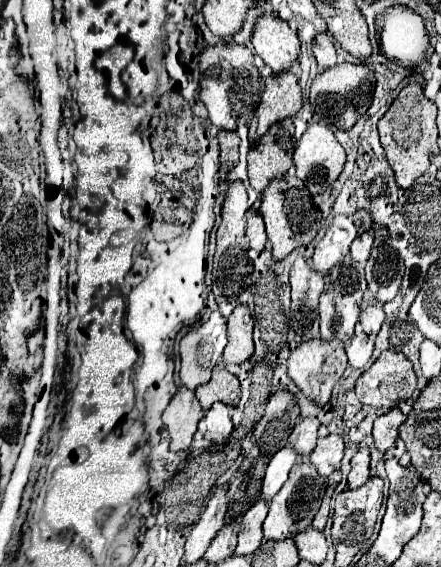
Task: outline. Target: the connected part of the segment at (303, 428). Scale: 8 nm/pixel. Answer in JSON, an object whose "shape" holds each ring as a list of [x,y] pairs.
{"shape":[[[300,419],[294,425],[290,433],[290,445],[300,457],[308,457],[314,451],[318,439],[318,427],[320,427],[318,419]]]}

